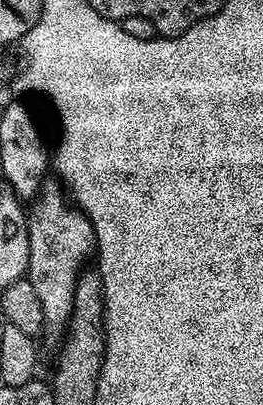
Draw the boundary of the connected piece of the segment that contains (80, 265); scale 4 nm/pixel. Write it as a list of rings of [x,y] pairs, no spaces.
[[[46,180],[42,184],[40,193],[32,202],[32,205],[34,204],[33,211],[31,207],[31,212],[27,217],[29,222],[29,272],[27,279],[31,283],[31,287],[35,287],[35,295],[39,295],[39,307],[45,316],[46,326],[58,325],[58,327],[61,327],[68,322],[73,310],[77,278],[86,268],[85,260],[94,256],[95,238],[93,236],[93,225],[88,217],[80,209],[70,204],[62,186],[56,180],[53,180],[54,182],[52,180]]]

